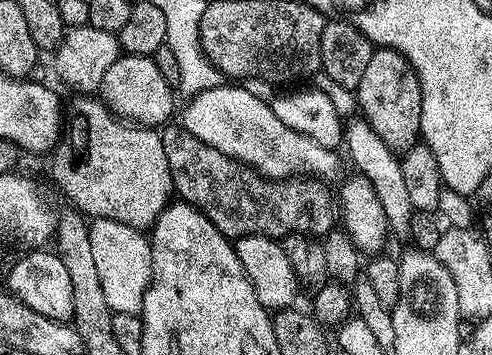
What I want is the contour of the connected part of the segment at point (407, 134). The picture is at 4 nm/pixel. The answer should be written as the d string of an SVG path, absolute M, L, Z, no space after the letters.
M375 47L364 70L364 78L360 78L356 95L361 118L376 130L381 141L394 153L404 153L419 143L422 134L422 91L416 70L410 65L408 58L404 58L404 54L400 54L394 48Z

